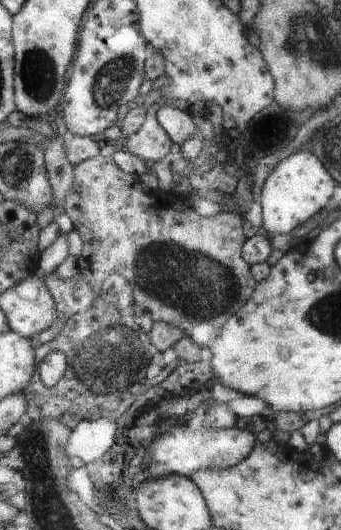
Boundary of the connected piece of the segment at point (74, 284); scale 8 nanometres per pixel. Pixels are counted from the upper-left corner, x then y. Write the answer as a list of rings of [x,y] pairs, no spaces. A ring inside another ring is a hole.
[[[51,273],[43,280],[56,301],[58,314],[57,320],[53,322],[51,327],[31,338],[33,344],[38,347],[41,344],[52,344],[67,319],[78,312],[87,310],[95,295],[87,281],[84,281],[81,276],[75,276],[73,279],[62,279],[55,273]]]

